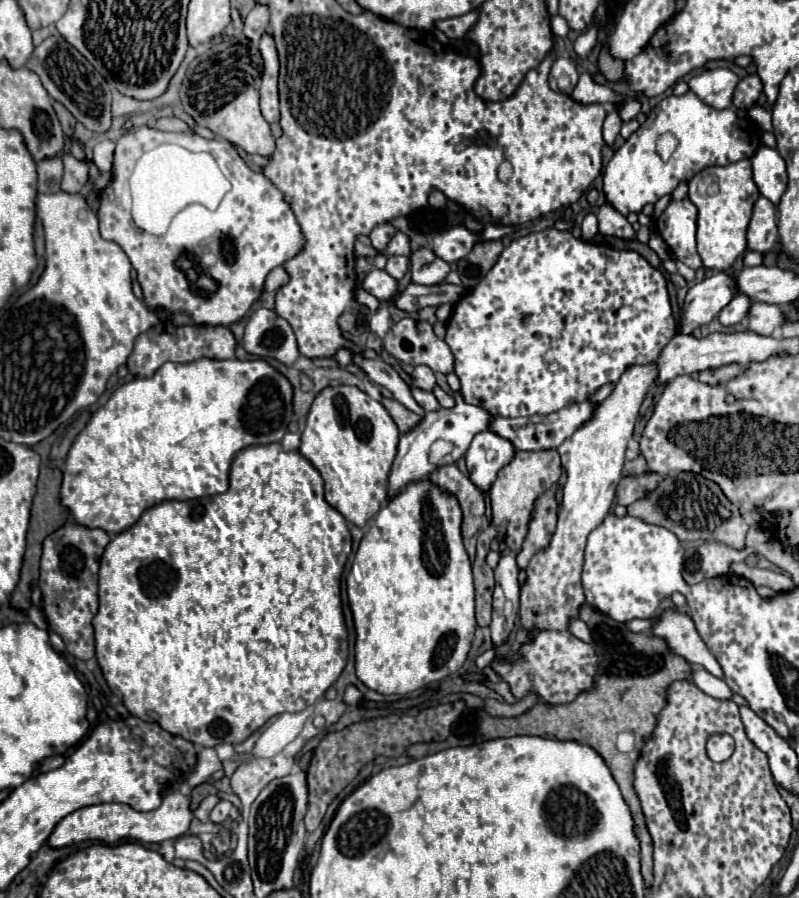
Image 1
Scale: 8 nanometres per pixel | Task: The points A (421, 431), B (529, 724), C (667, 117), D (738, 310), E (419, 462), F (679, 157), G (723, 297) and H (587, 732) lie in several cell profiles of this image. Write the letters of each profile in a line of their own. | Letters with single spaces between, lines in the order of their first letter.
A E
B H
C F
D
G

